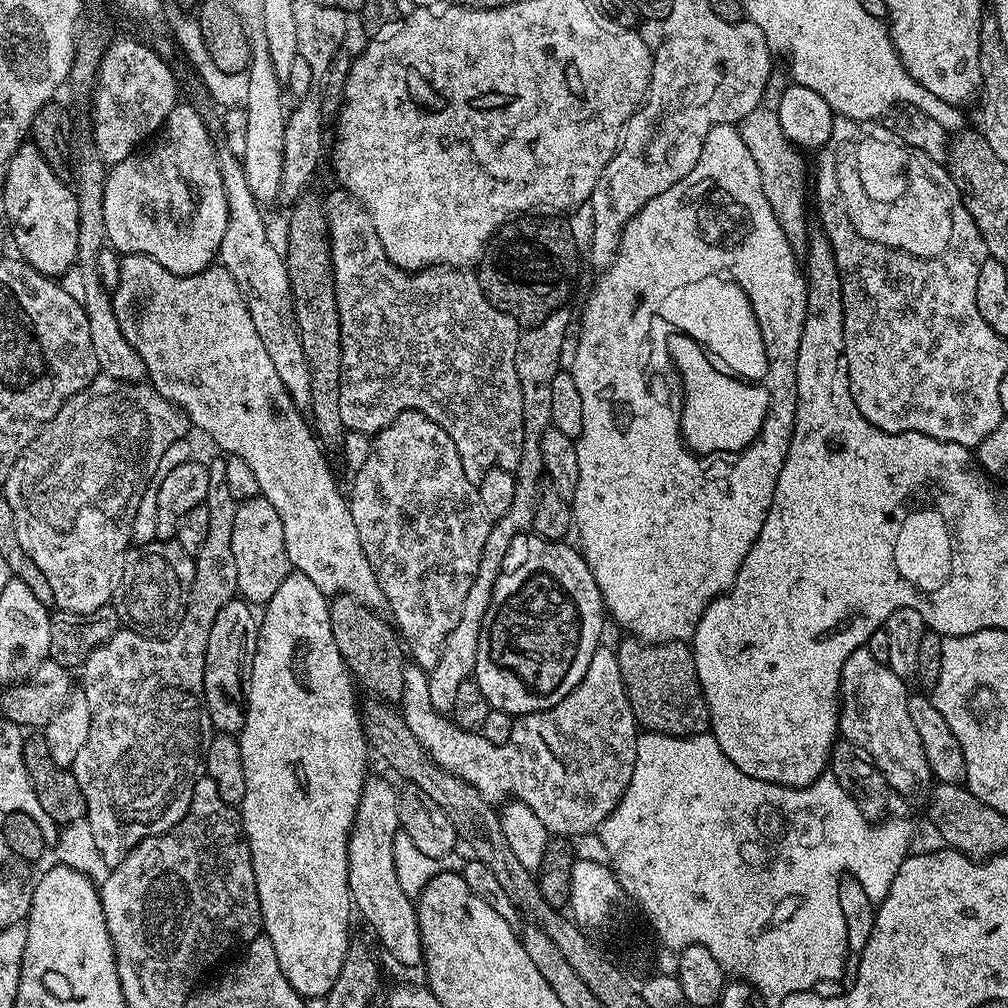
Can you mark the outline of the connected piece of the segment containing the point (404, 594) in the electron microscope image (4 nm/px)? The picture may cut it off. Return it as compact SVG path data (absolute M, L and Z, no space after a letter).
M421 412L398 414L398 418L390 422L390 426L375 433L370 458L366 458L366 466L362 466L362 470L355 472L351 478L352 496L350 492L348 505L350 514L354 518L354 526L358 526L358 542L362 542L362 550L376 572L378 586L382 586L382 594L387 601L387 611L392 611L396 618L394 624L406 645L411 663L418 665L419 668L431 670L434 666L438 666L438 658L442 658L442 646L446 642L446 634L450 634L450 630L454 630L454 625L458 623L458 618L462 618L462 605L466 602L466 593L470 591L470 586L478 574L478 562L482 562L482 546L486 546L486 538L492 529L493 521L482 506L479 487L470 478L466 478L462 458L458 458L458 450L450 434L446 434L446 430L438 426L438 422L426 418L426 414Z

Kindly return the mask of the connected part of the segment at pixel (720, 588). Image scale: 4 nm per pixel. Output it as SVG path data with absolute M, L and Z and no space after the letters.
M582 400L582 434L576 440L578 490L574 490L574 498L570 501L574 532L575 535L580 535L579 551L594 574L594 582L598 582L598 590L604 599L607 615L611 619L613 616L628 631L625 633L650 644L664 644L667 640L688 642L691 641L708 604L727 592L735 582L746 554L754 546L766 522L766 514L774 498L774 486L778 482L778 474L782 474L782 466L790 450L794 426L780 426L774 434L774 438L780 440L768 440L766 444L760 444L754 456L720 456L720 460L694 460L688 451L681 448L681 441L674 432L674 424L638 424L636 428L638 430L634 432L622 408L622 400Z

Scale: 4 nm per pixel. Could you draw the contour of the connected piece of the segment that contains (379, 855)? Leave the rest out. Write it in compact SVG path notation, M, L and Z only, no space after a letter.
M369 775L358 802L352 829L348 832L348 889L355 911L372 927L380 944L408 968L419 969L424 962L422 938L414 900L406 896L394 870L394 838L401 831L398 792L382 777Z

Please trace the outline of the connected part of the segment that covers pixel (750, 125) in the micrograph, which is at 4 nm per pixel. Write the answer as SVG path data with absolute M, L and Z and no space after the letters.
M761 106L750 110L750 114L746 114L746 118L740 121L738 127L742 134L742 140L746 142L750 155L754 157L754 162L762 174L762 194L766 194L766 202L770 202L770 210L774 210L774 218L778 218L778 224L782 226L782 230L788 236L792 249L798 254L803 253L808 247L808 237L810 235L810 227L808 228L810 200L809 197L808 200L804 197L807 192L808 195L810 192L810 176L809 173L808 176L804 173L805 153L798 150L795 144L785 138L775 107Z

